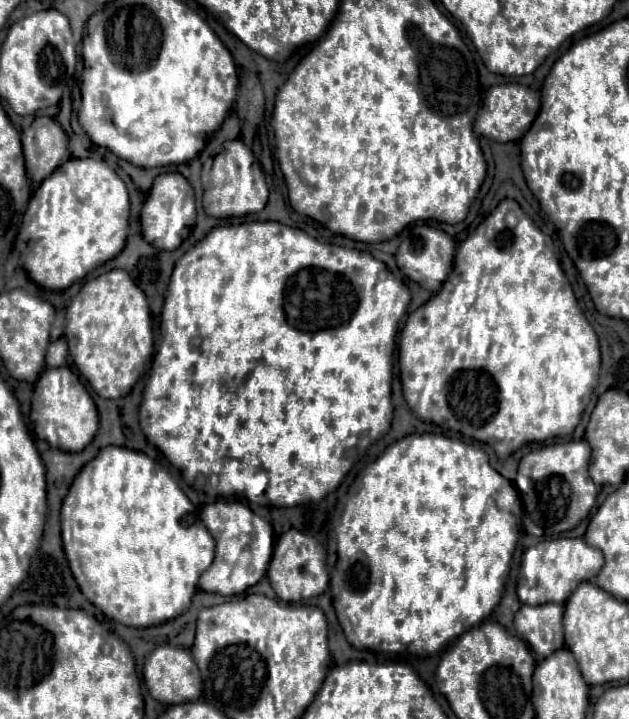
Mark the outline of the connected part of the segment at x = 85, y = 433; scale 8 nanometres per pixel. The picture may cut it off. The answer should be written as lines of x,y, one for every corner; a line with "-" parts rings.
67,366
45,368
40,374
31,402
31,422
35,434
41,440
47,440
51,448
63,452
81,452
93,440
99,426
93,398
89,396
77,374
73,374

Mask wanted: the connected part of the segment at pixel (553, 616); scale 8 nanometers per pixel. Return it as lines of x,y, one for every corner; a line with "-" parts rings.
523,604
515,614
515,630
531,646
531,650
545,658
563,646
563,606

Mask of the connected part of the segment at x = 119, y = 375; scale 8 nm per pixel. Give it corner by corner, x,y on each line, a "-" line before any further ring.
125,270
105,272
81,288
65,314
65,338
77,370
101,398
125,396
154,351
151,313
143,290

